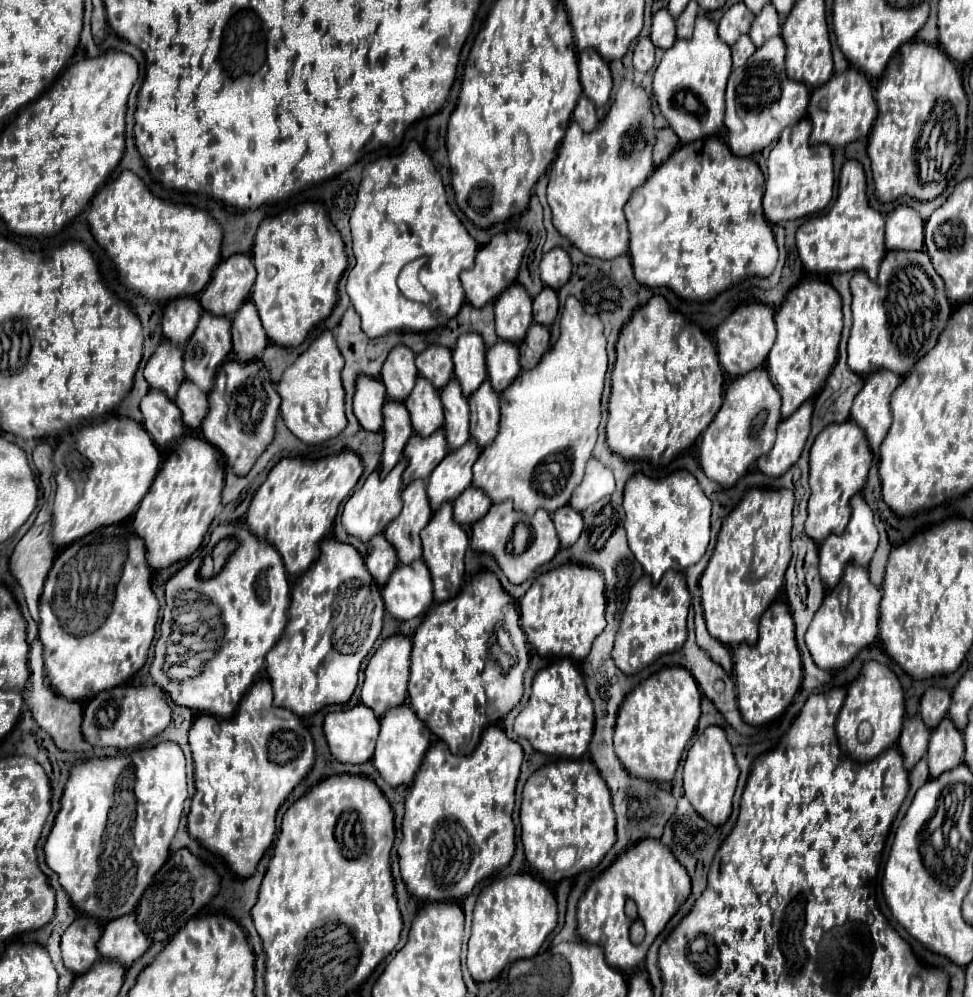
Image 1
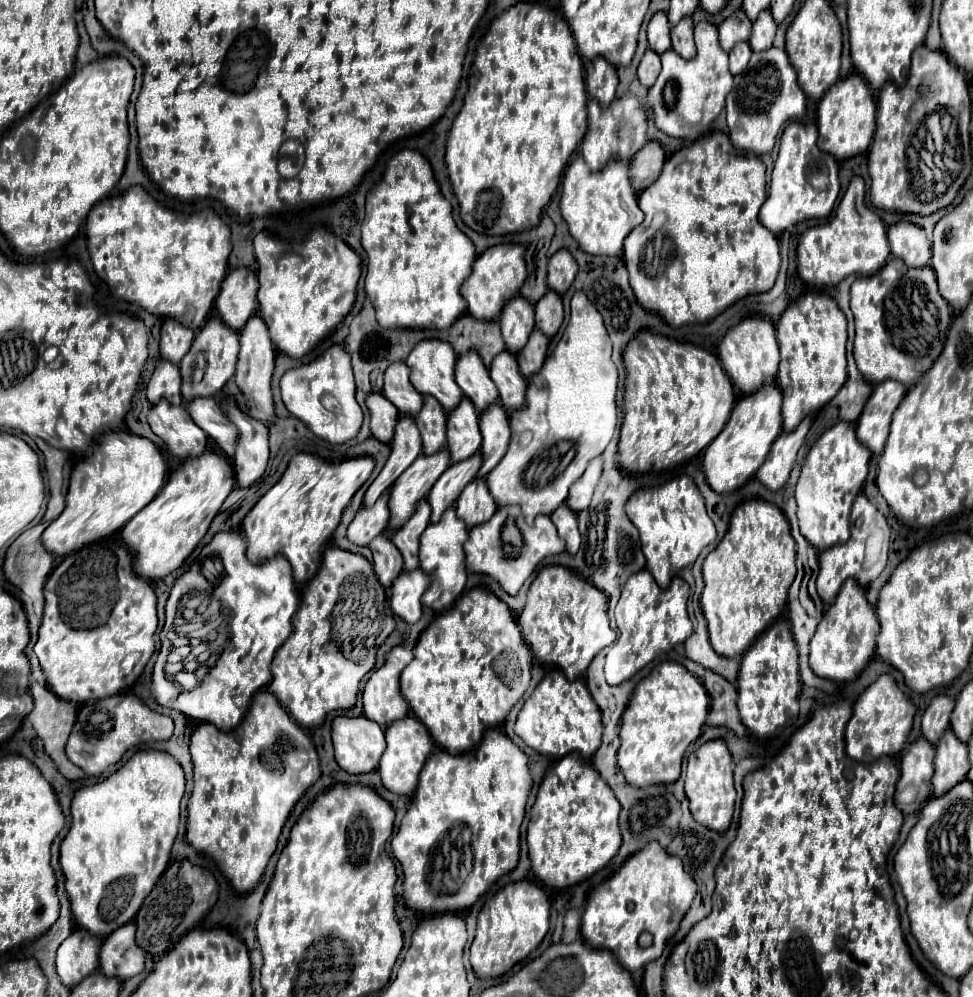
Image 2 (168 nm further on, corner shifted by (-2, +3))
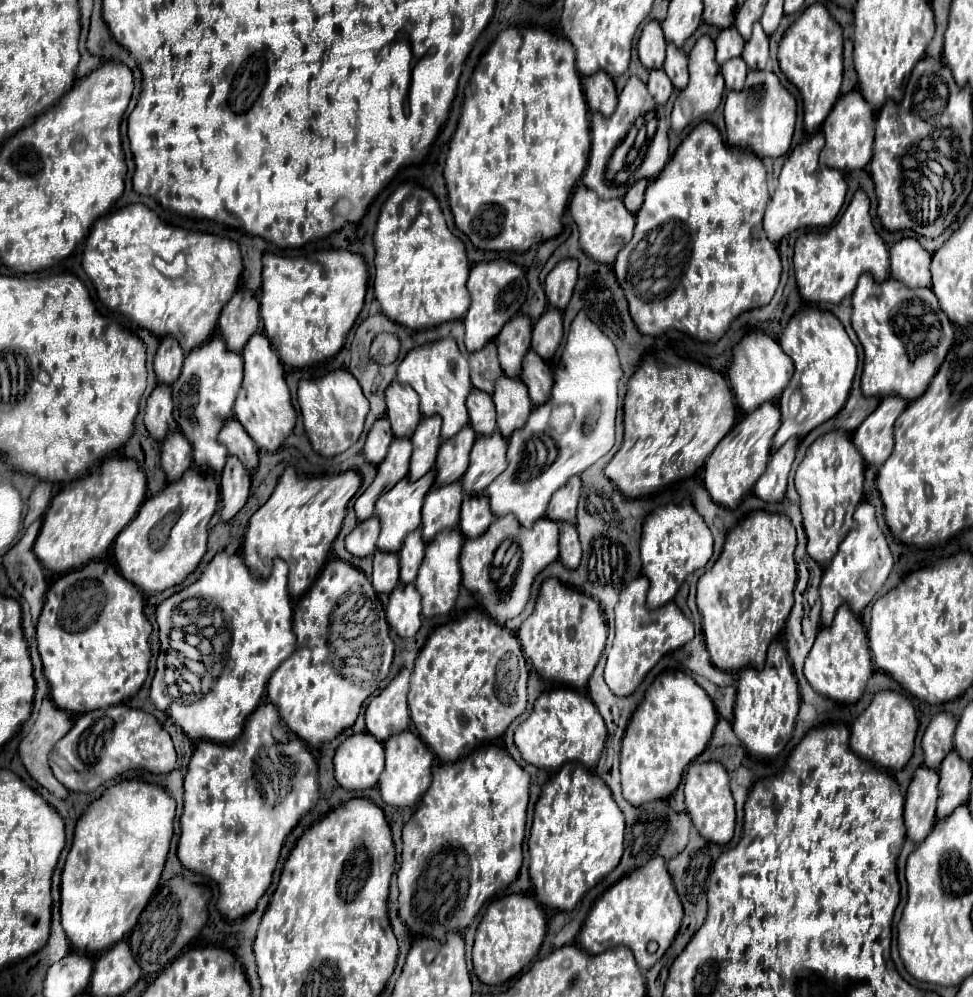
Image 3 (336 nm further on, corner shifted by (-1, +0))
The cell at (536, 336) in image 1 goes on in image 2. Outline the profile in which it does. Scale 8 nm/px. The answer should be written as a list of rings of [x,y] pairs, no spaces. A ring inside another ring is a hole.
[[[533,331],[529,335],[527,345],[517,353],[517,363],[525,377],[533,377],[535,373],[539,373],[547,357],[547,345],[549,345],[549,339],[541,335],[541,331]]]

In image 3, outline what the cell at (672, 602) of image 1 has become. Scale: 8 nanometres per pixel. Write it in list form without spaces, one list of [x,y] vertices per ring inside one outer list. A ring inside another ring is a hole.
[[[644,576],[634,578],[620,592],[620,600],[616,604],[616,636],[608,652],[608,662],[604,670],[604,680],[616,696],[632,694],[644,680],[648,670],[666,652],[676,650],[694,638],[694,624],[682,614],[682,610],[674,602],[668,602],[656,610],[650,610],[646,606],[648,586],[650,586],[648,578]]]

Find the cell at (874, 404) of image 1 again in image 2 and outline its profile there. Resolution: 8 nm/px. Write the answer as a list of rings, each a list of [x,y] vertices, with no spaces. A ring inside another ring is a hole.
[[[885,381],[875,385],[865,411],[857,421],[857,439],[861,445],[869,447],[873,455],[879,455],[885,449],[889,425],[893,411],[903,401],[907,389],[897,381]]]

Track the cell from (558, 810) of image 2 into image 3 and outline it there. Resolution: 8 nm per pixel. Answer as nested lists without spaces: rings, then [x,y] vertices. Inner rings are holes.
[[[566,762],[542,788],[540,798],[534,806],[534,822],[528,838],[530,852],[530,878],[538,902],[558,910],[572,910],[576,902],[596,886],[604,876],[608,876],[622,858],[624,846],[624,816],[616,806],[612,792],[596,778],[592,770],[584,770],[578,762]]]

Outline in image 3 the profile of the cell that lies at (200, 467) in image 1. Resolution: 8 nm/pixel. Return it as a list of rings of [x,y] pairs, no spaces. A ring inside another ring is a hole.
[[[198,468],[188,470],[180,480],[148,498],[136,518],[116,536],[114,558],[120,574],[142,592],[162,592],[180,584],[206,552],[208,522],[220,504],[220,482],[204,476]]]

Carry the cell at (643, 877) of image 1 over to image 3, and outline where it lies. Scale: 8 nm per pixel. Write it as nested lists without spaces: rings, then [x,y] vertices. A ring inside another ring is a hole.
[[[652,858],[648,866],[626,874],[620,882],[616,882],[616,886],[606,890],[594,902],[588,918],[584,920],[578,942],[588,954],[602,954],[604,950],[610,950],[612,946],[620,944],[628,946],[636,958],[636,964],[646,972],[670,948],[672,940],[680,930],[682,916],[684,910],[680,906],[676,888],[672,886],[672,874],[668,874],[664,858]],[[650,940],[660,944],[660,948],[654,954],[648,954],[646,950]]]

